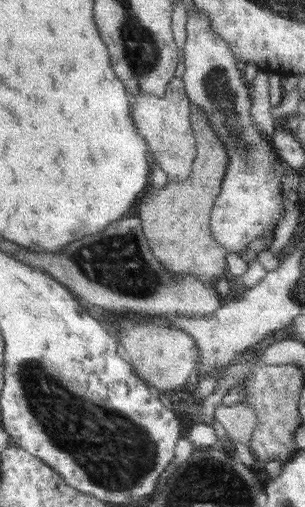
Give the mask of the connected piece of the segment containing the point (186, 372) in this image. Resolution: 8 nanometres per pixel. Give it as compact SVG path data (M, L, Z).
M159 322L136 323L135 326L122 327L120 335L121 352L126 360L132 363L139 378L143 378L149 386L161 392L190 386L200 364L201 354L195 338L183 329L171 327Z

